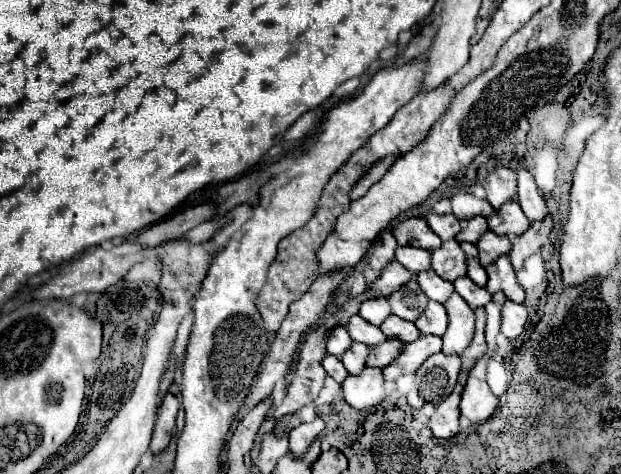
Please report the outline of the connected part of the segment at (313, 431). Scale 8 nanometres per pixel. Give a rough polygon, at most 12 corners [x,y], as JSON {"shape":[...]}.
{"shape":[[316,417],[290,431],[290,451],[306,453],[308,445],[324,431]]}

